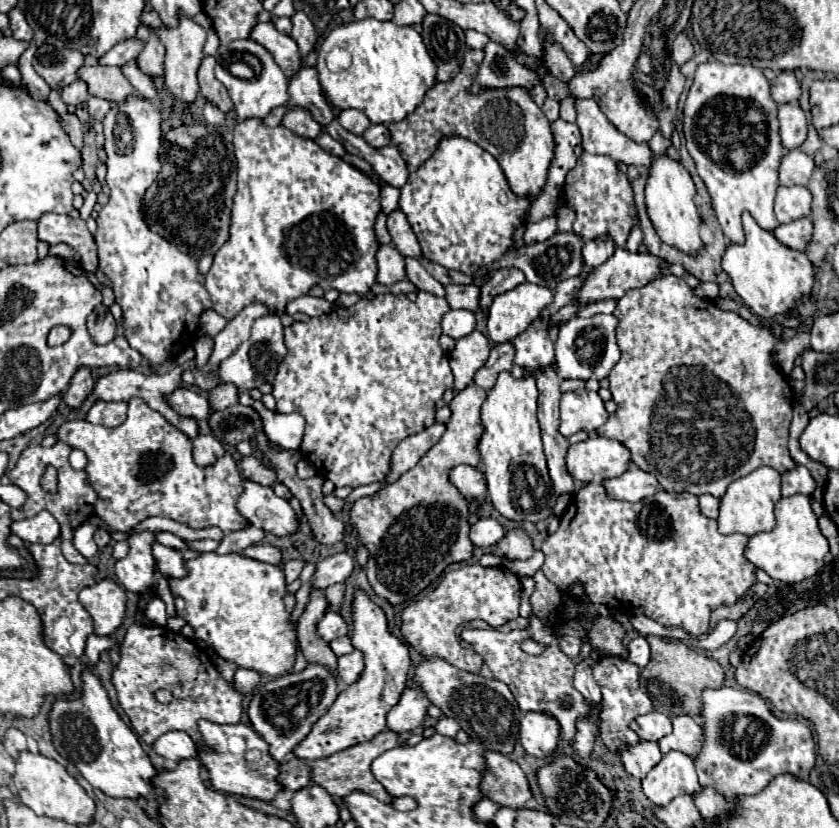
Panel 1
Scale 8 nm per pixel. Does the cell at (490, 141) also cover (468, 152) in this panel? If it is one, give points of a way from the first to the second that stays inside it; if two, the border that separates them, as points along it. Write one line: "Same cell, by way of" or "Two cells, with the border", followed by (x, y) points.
Two cells, with the border (429, 158), (437, 151), (443, 138), (460, 136), (482, 146), (483, 150), (492, 154), (501, 165), (501, 170), (503, 170), (506, 178)

